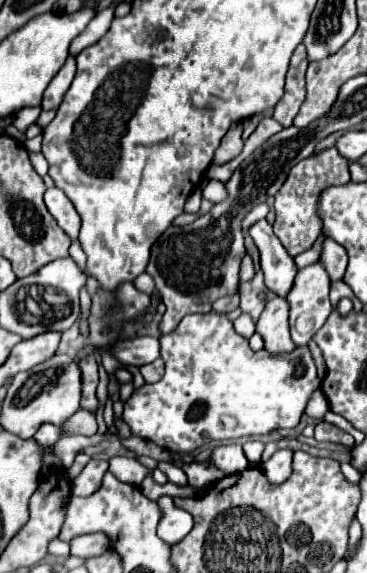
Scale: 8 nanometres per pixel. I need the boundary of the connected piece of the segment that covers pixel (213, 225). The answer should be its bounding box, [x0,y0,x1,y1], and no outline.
[146,198,250,334]

